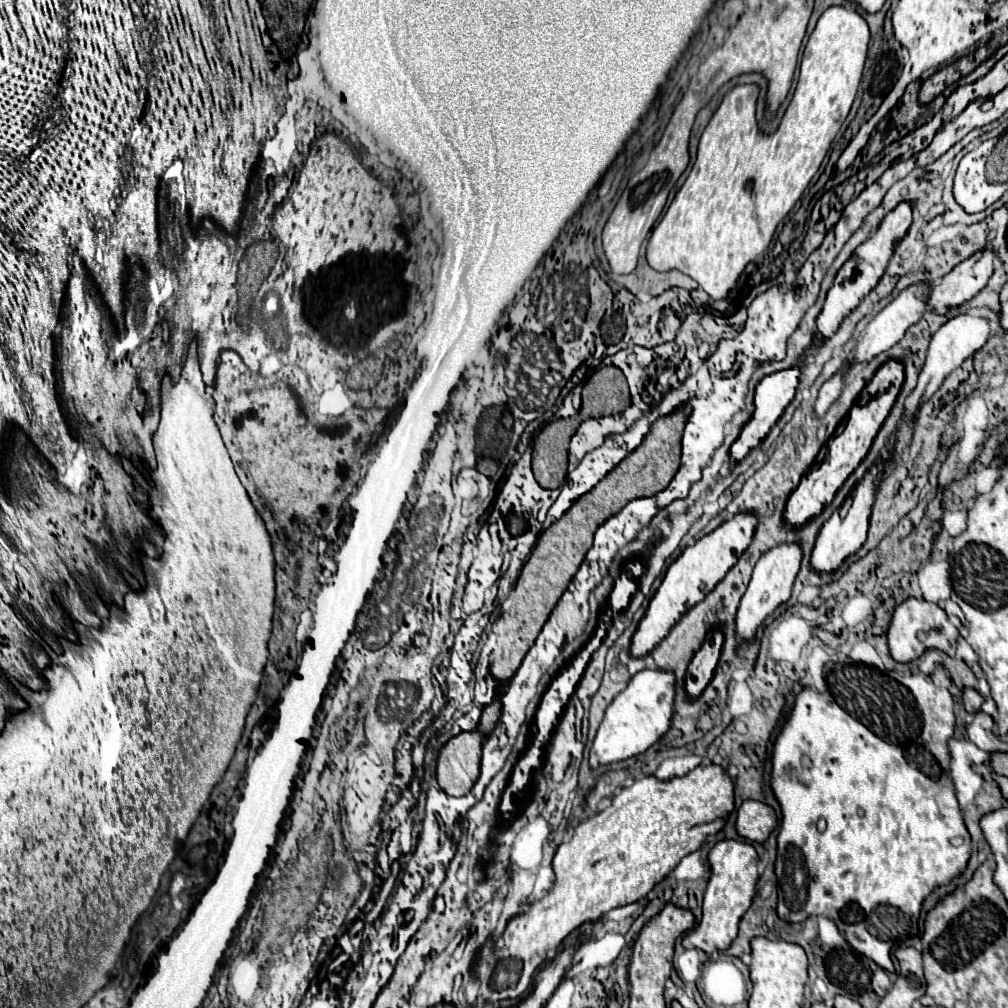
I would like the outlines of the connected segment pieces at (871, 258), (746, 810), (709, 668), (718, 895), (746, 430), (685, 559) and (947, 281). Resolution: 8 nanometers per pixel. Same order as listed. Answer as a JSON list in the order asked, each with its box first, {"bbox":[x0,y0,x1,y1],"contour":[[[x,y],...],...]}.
[{"bbox":[817,201,911,337],"contour":[[[903,201],[897,205],[897,209],[893,209],[885,221],[881,223],[881,227],[875,231],[875,235],[871,239],[867,239],[863,245],[859,245],[853,253],[853,257],[843,265],[843,269],[837,273],[835,277],[835,283],[833,287],[829,289],[827,293],[827,301],[825,301],[825,307],[823,307],[823,313],[819,313],[817,317],[817,337],[831,337],[839,323],[859,305],[859,301],[879,283],[879,279],[883,277],[885,273],[885,267],[893,255],[893,249],[895,249],[895,239],[901,239],[907,229],[911,225],[911,203],[909,201]]]},{"bbox":[737,801,777,843],"contour":[[[743,801],[737,813],[737,831],[749,841],[763,843],[777,825],[777,813],[773,807],[761,801]]]},{"bbox":[685,627,723,699],"contour":[[[715,627],[707,633],[705,643],[689,663],[689,671],[685,675],[685,691],[689,699],[701,695],[701,691],[709,685],[721,655],[721,645],[723,645],[723,633],[719,627]]]},{"bbox":[685,839,757,953],"contour":[[[725,839],[719,841],[711,851],[709,851],[709,865],[711,865],[711,879],[705,889],[705,899],[703,899],[703,919],[701,923],[691,929],[685,935],[685,949],[701,949],[705,953],[713,951],[725,951],[733,939],[737,937],[737,927],[745,911],[751,907],[753,897],[757,893],[757,851],[751,843],[747,841],[735,841],[735,839]]]},{"bbox":[729,369,799,465],"contour":[[[785,369],[785,371],[777,371],[773,375],[767,375],[765,379],[761,379],[761,383],[757,385],[754,394],[755,410],[751,419],[745,424],[741,430],[738,439],[731,445],[729,456],[733,465],[742,461],[751,449],[758,446],[762,440],[768,435],[775,422],[781,417],[781,413],[785,411],[785,407],[793,401],[795,397],[795,389],[797,389],[797,381],[799,381],[799,369]]]},{"bbox":[629,513,757,657],"contour":[[[739,513],[733,519],[719,525],[713,533],[701,537],[697,543],[687,547],[669,565],[657,593],[649,601],[649,607],[647,607],[643,619],[637,625],[637,631],[631,637],[629,655],[645,657],[649,651],[653,651],[653,647],[657,643],[661,643],[661,639],[665,639],[665,635],[679,621],[679,617],[683,617],[695,603],[705,599],[705,595],[715,589],[715,585],[727,575],[727,571],[737,563],[741,553],[749,547],[751,537],[755,533],[755,525],[757,525],[755,515]]]},{"bbox":[927,249,995,315],"contour":[[[983,249],[959,263],[951,273],[933,285],[927,307],[937,315],[945,315],[949,309],[961,307],[987,285],[993,273],[993,261],[995,255]]]}]

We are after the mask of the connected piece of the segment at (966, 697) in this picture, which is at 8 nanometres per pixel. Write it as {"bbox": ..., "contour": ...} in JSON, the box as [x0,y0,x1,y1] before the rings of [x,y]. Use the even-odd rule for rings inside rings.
{"bbox":[963,689,983,713],"contour":[[[963,689],[963,705],[967,713],[977,713],[981,709],[983,697],[975,689]]]}

